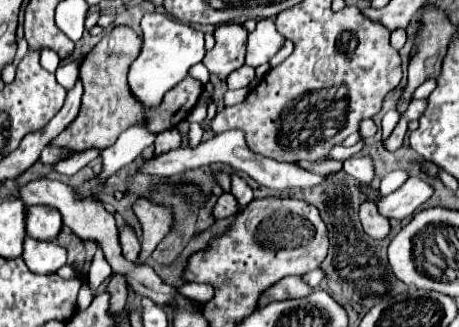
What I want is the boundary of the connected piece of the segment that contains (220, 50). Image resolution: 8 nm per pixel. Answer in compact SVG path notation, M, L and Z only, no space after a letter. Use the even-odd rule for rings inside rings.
M224 23L214 29L214 37L216 45L202 63L210 73L226 80L232 71L244 65L248 29L242 23Z

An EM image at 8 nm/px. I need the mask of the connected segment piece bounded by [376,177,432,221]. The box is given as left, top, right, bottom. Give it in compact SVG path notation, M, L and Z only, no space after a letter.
M408 177L402 187L392 191L390 195L380 197L376 207L380 215L402 221L408 215L412 215L430 195L432 195L432 187L426 181L418 177Z

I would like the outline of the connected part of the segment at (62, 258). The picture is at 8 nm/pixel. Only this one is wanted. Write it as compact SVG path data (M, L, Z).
M26 237L22 259L32 273L50 275L66 265L66 249L60 247L56 241L38 241Z

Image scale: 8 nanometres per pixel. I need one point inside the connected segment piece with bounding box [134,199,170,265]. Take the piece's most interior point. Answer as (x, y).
(155, 221)

